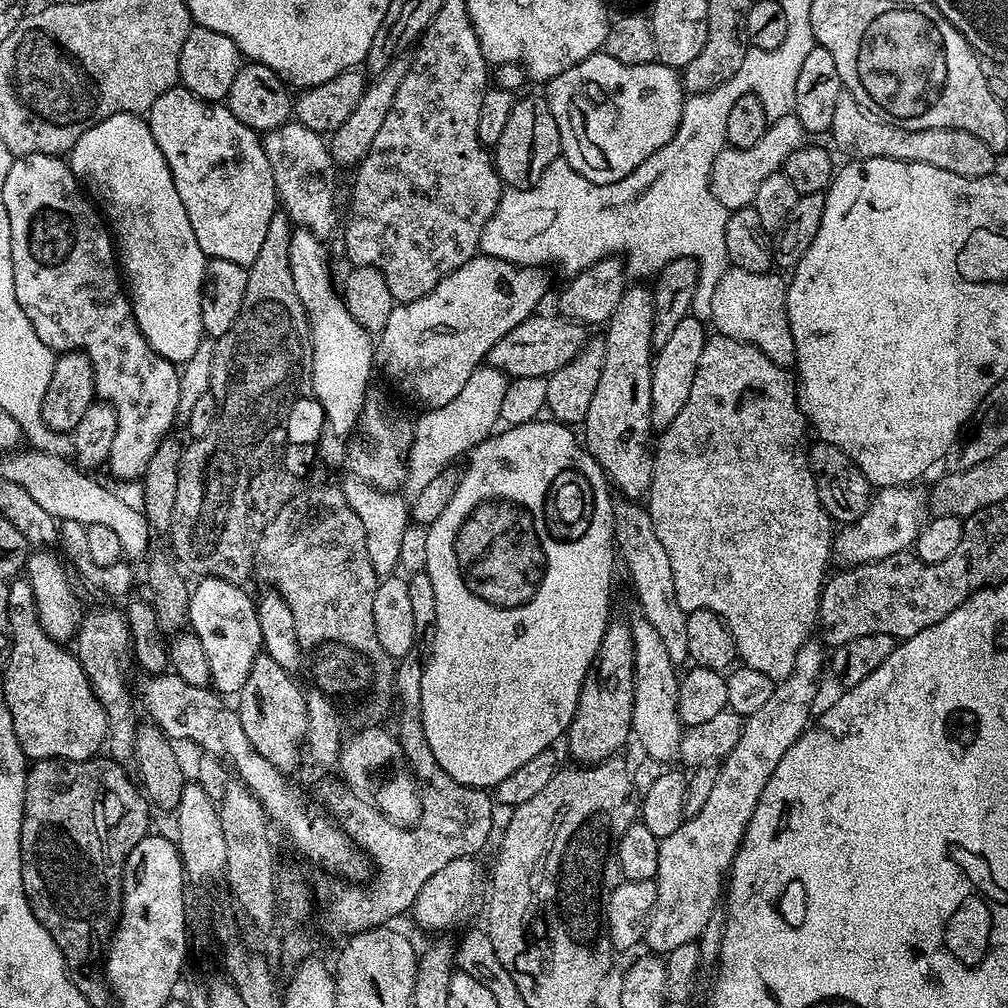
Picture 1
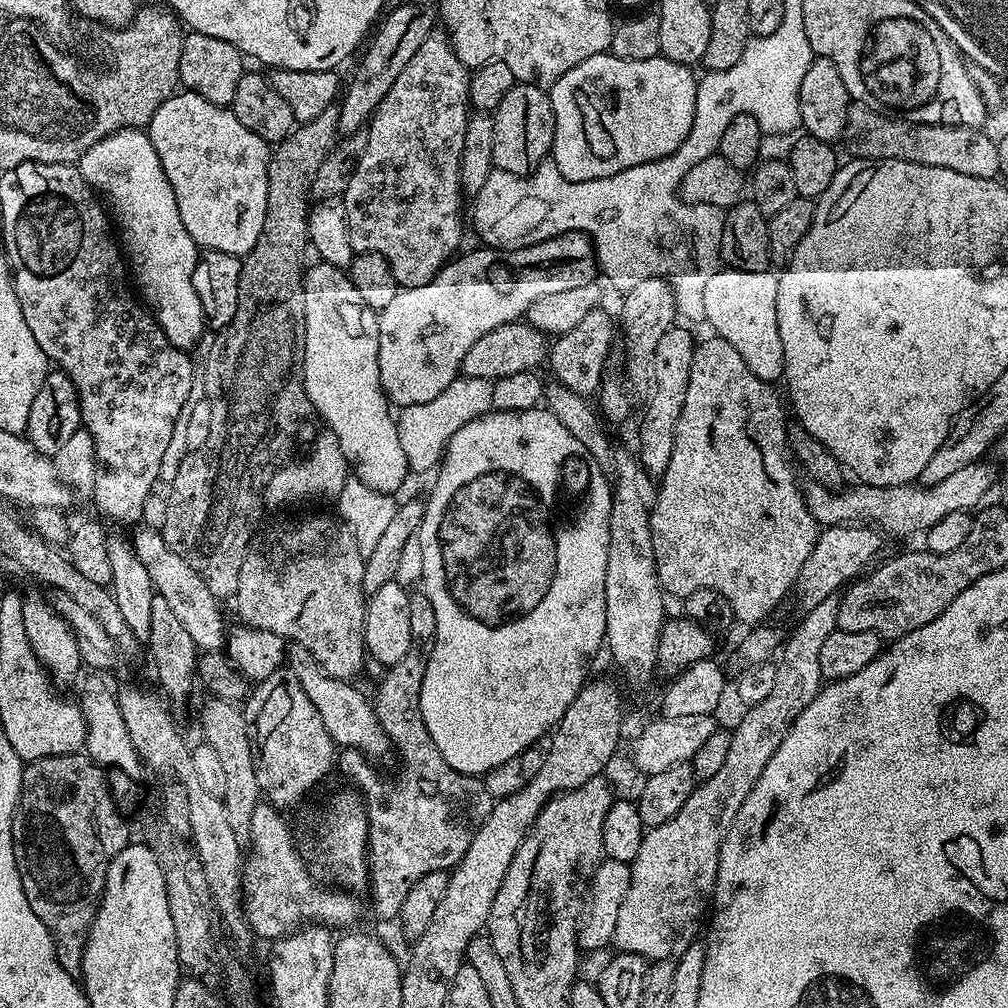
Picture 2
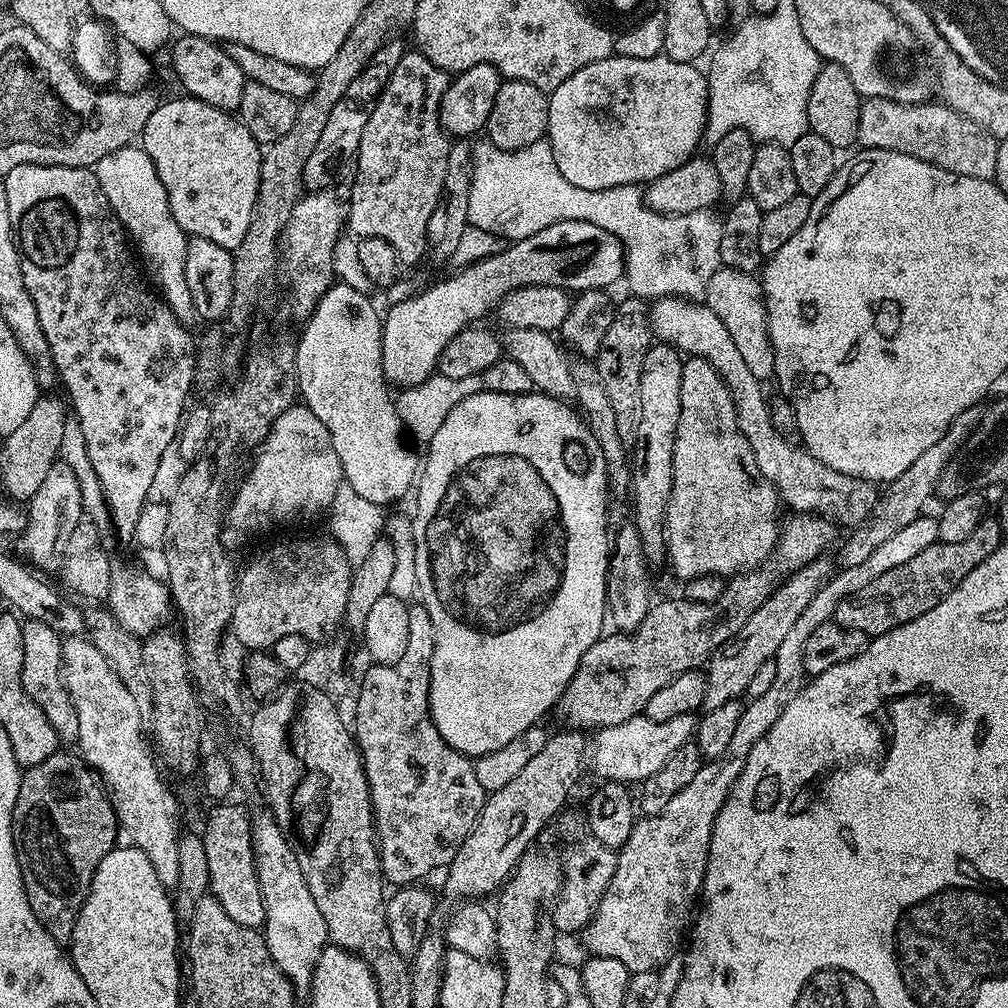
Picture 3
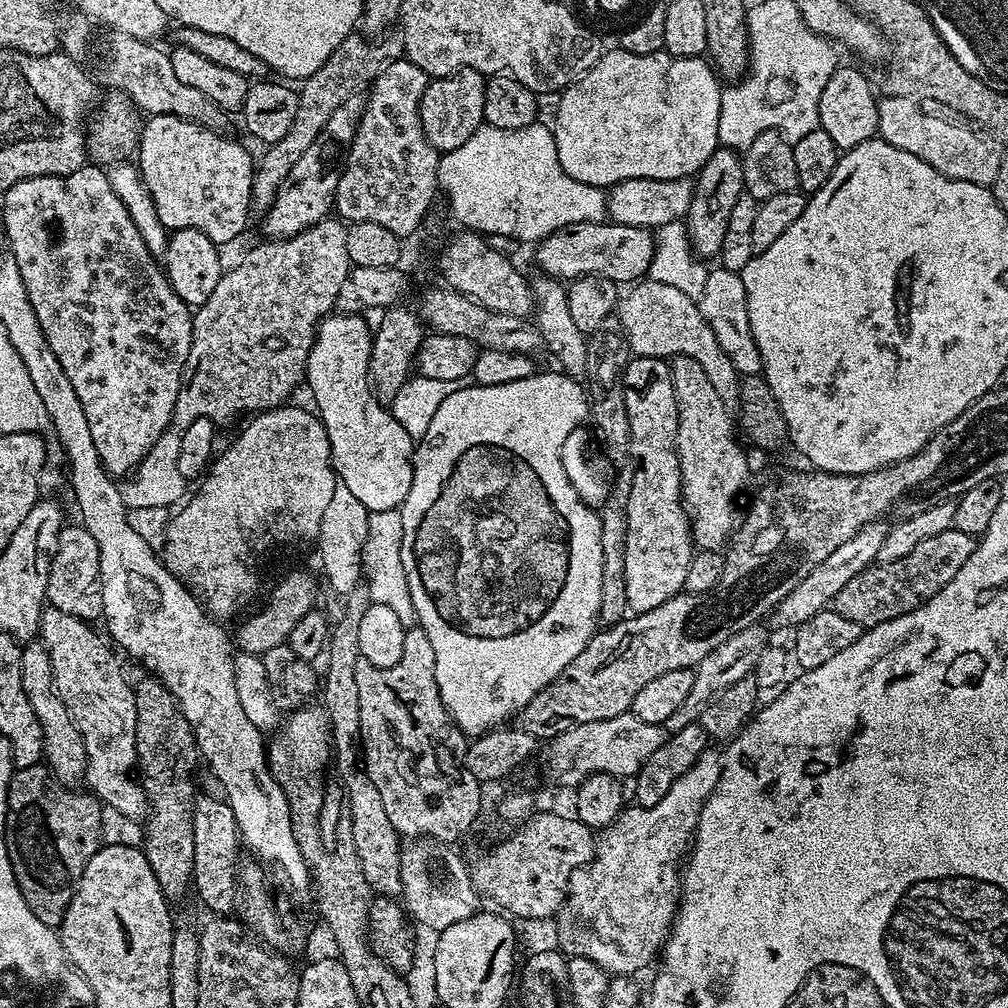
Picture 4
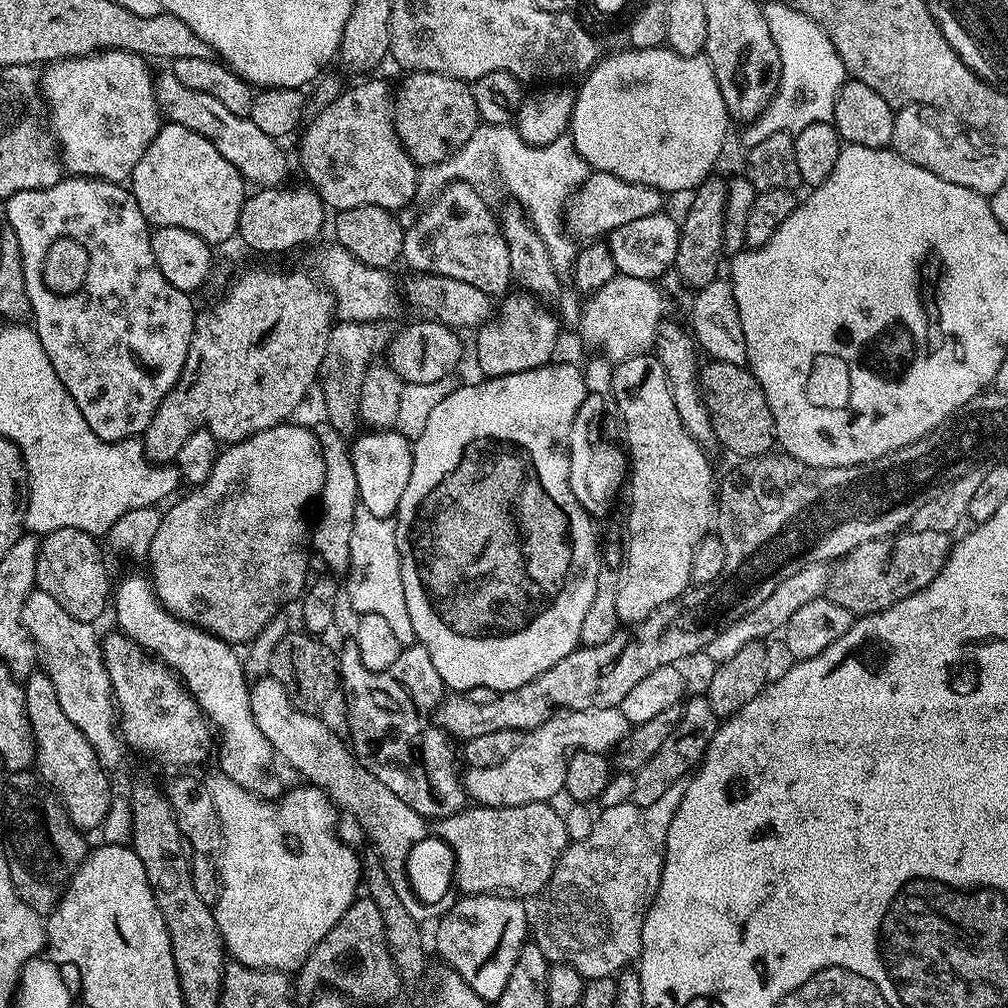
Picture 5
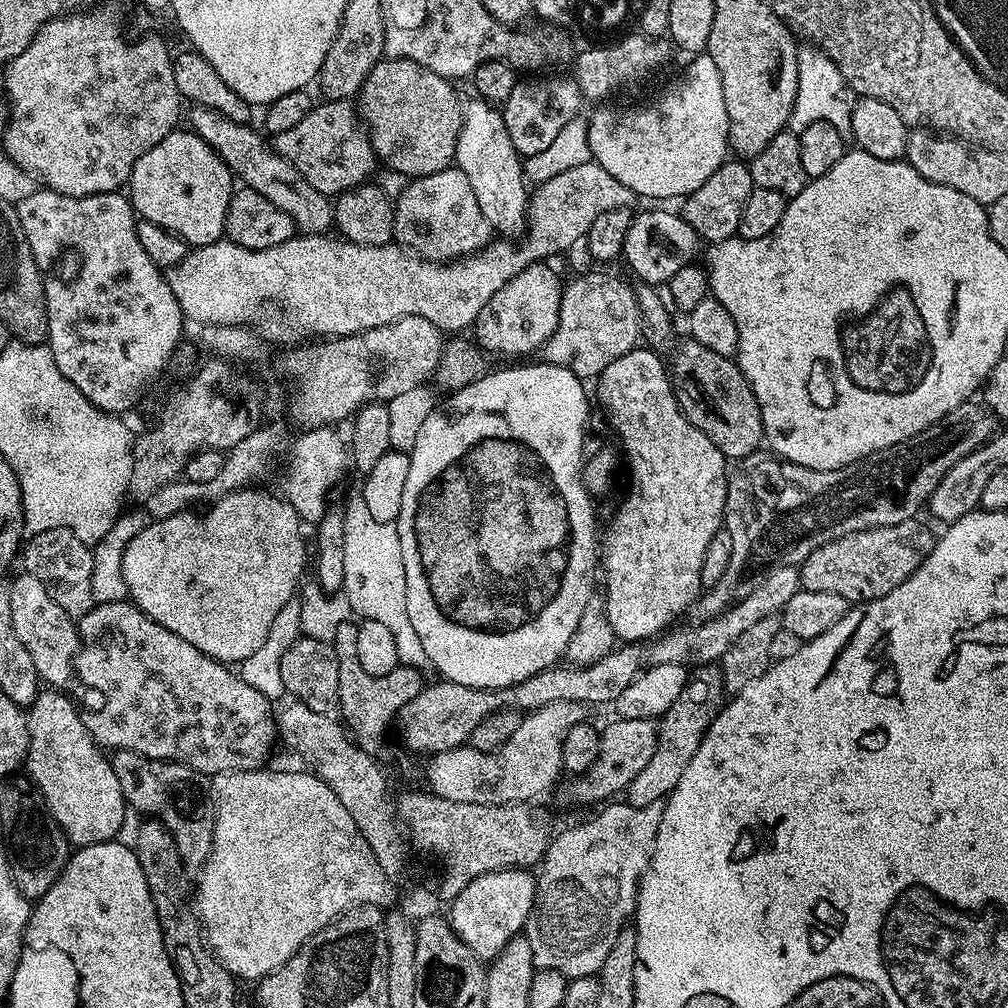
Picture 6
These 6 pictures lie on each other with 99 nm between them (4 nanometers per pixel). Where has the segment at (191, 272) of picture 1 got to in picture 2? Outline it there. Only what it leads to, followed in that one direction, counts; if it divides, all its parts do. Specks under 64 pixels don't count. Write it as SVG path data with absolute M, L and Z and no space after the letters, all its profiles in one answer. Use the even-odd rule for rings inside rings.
M122 128L111 132L80 156L78 167L86 183L113 204L111 215L115 227L118 232L120 227L127 259L128 256L132 259L131 275L135 283L136 280L140 283L156 323L175 348L192 350L200 335L206 332L202 302L198 302L192 281L198 249L186 226L182 226L178 198L174 198L174 190L162 170L162 162L158 162L147 131Z

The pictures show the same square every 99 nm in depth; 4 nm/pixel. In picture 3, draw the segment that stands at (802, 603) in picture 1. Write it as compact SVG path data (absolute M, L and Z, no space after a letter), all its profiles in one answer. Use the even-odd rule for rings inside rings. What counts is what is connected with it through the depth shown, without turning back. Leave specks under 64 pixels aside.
M689 356L682 366L680 383L680 413L674 438L672 459L672 496L664 515L664 546L666 560L672 563L672 572L687 582L699 576L731 578L741 572L761 567L776 550L782 527L782 501L772 484L758 470L754 450L742 434L736 417L736 407L730 390L722 382L718 370L700 356Z

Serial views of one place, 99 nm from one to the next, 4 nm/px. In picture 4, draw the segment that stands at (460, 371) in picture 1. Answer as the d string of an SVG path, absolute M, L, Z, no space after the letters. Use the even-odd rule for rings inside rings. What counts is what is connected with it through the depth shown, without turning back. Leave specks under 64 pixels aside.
M593 222L559 228L539 241L535 248L539 271L545 276L555 276L564 282L571 282L577 276L605 276L618 286L628 286L639 281L651 269L656 241L647 228L615 222Z

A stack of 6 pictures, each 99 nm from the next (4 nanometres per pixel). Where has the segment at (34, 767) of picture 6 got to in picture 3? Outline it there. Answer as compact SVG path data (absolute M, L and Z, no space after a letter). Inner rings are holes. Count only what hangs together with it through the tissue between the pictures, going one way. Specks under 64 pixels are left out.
M25 619L22 623L22 686L26 694L30 696L41 707L42 713L50 722L50 726L56 732L61 741L70 742L76 740L78 734L78 710L74 710L74 702L64 685L64 663L62 662L62 646L64 640L60 633L54 631L46 622Z

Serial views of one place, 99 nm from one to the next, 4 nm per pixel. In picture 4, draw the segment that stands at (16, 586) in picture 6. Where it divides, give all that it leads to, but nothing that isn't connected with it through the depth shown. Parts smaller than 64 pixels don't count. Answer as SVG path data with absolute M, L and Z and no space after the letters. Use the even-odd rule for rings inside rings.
M48 606L40 613L39 639L50 654L56 693L62 698L66 710L70 710L86 746L88 768L84 771L84 780L87 787L101 805L113 807L126 818L140 822L147 817L150 809L148 796L134 775L136 693L130 680L128 684L124 677L116 661L117 653L110 647L109 641L92 628L95 627L89 621L79 620L74 618L74 614Z

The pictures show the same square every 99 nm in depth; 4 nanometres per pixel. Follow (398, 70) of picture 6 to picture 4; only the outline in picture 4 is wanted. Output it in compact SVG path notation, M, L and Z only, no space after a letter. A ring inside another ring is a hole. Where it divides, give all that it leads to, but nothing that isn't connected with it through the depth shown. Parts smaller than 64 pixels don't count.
M473 68L460 69L454 78L429 79L428 89L422 94L420 103L420 121L426 138L437 152L458 150L458 146L462 146L462 142L466 142L466 138L484 123L487 85L484 73Z

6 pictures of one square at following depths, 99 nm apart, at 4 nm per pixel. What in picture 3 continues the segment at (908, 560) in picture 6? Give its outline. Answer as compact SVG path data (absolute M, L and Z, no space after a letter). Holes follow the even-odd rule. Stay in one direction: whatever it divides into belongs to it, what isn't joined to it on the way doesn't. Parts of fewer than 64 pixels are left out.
M986 518L966 538L966 542L939 542L926 546L922 554L910 558L910 562L905 562L903 566L897 566L895 570L889 570L882 574L882 578L870 582L870 586L862 586L847 600L843 600L838 606L834 620L835 623L846 626L850 630L862 630L862 634L868 637L881 636L938 606L950 590L974 570L974 566L981 564L999 546L1002 539L1000 521L996 518Z

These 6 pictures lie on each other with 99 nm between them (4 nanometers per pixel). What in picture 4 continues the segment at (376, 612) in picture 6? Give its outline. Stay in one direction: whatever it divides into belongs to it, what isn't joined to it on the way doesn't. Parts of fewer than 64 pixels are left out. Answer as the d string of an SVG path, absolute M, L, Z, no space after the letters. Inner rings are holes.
M399 508L385 512L369 512L365 546L363 550L363 571L366 573L368 593L373 604L387 606L407 630L417 623L414 602L410 598L410 586L406 582L406 570L402 567L402 514Z

